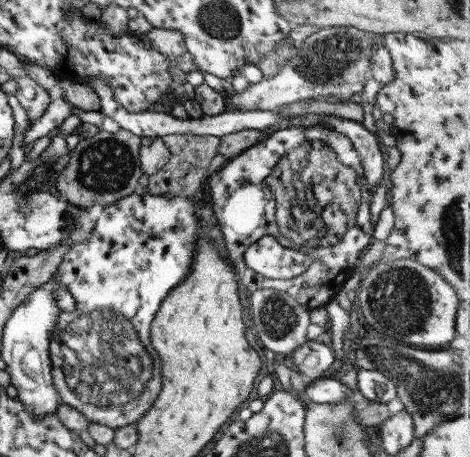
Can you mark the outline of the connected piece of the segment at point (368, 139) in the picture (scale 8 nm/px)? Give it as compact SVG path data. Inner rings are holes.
M330 116L320 120L318 124L330 125L330 127L349 138L351 145L358 153L362 169L363 179L369 187L370 193L375 190L381 182L383 165L385 165L385 152L375 135L369 133L361 123L348 121L339 117Z

